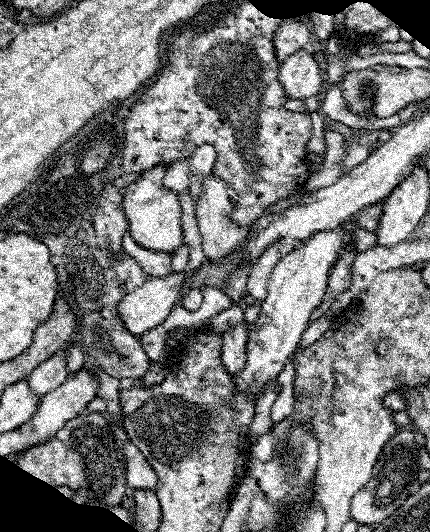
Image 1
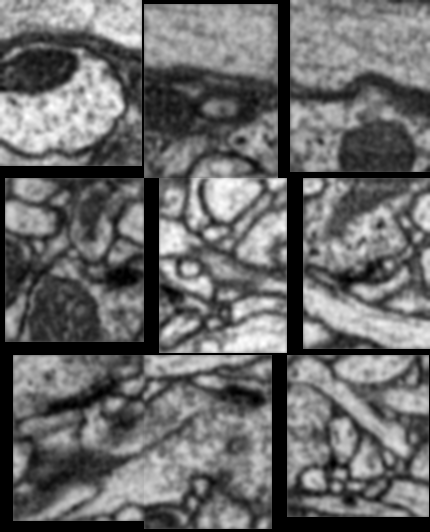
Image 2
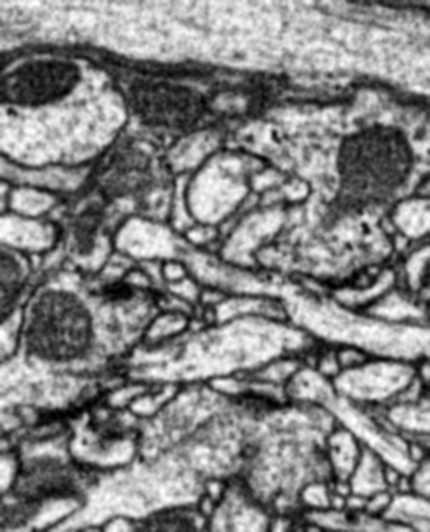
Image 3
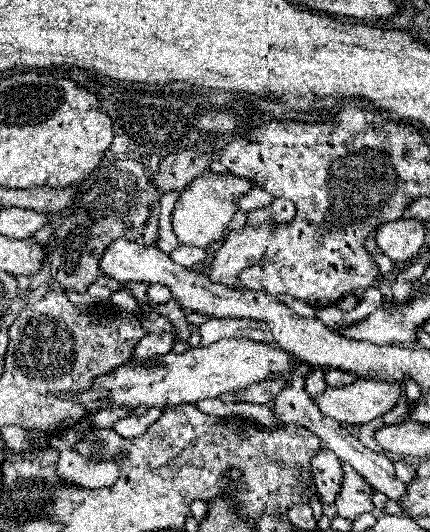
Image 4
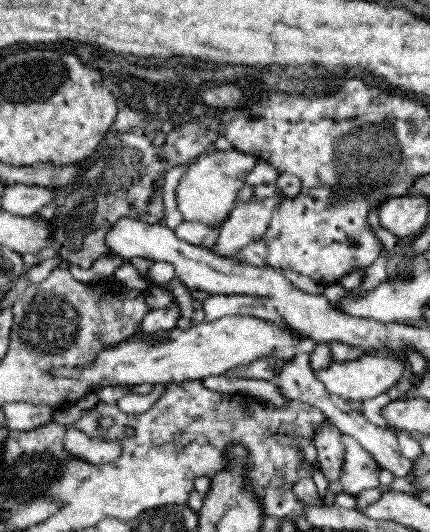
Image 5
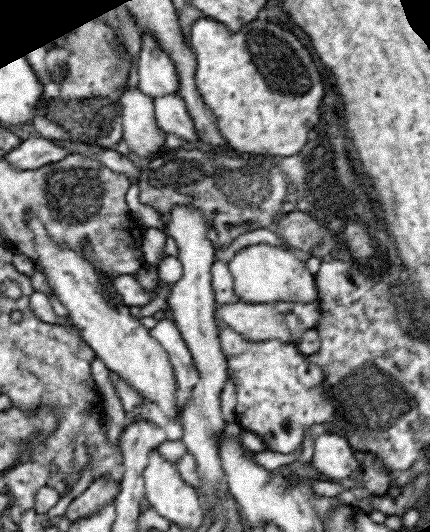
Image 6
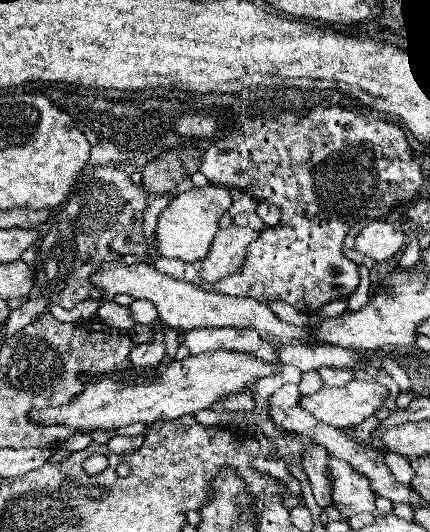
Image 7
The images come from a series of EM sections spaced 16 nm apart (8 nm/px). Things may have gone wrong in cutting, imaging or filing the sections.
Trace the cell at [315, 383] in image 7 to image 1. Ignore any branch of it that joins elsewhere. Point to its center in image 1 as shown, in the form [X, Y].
[364, 240]

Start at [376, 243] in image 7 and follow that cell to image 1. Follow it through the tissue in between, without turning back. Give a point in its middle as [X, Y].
[301, 75]

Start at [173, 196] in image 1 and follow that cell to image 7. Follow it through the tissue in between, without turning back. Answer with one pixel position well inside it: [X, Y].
[187, 228]

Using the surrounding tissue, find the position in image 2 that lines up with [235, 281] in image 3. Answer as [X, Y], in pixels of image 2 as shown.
[250, 279]

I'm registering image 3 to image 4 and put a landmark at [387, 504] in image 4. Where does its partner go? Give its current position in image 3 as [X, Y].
[401, 482]

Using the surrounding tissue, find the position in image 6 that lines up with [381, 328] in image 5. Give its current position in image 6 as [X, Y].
[225, 490]

